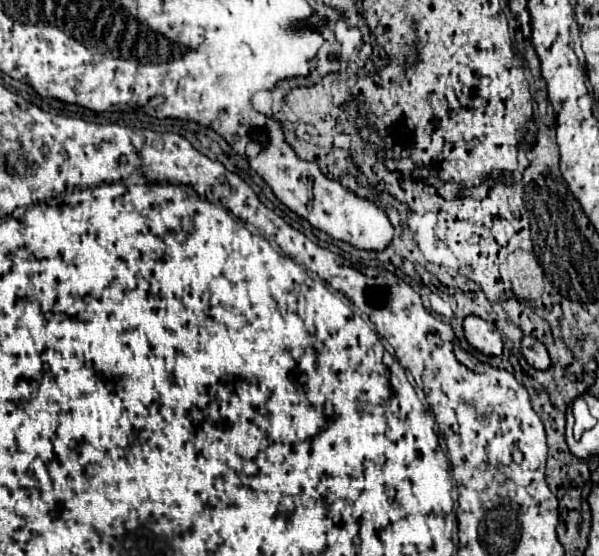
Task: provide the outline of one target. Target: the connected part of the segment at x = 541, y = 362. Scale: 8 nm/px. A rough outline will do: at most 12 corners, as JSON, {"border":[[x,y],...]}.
{"border":[[523,337],[521,353],[535,369],[551,365],[545,345]]}

